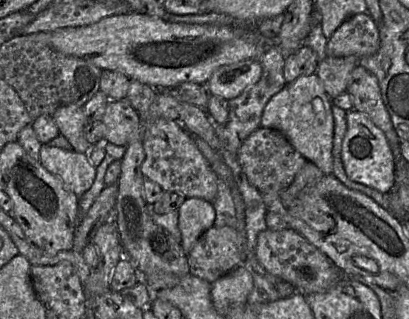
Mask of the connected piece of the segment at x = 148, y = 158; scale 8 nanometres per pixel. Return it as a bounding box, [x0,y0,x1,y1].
[126,79,218,202]

